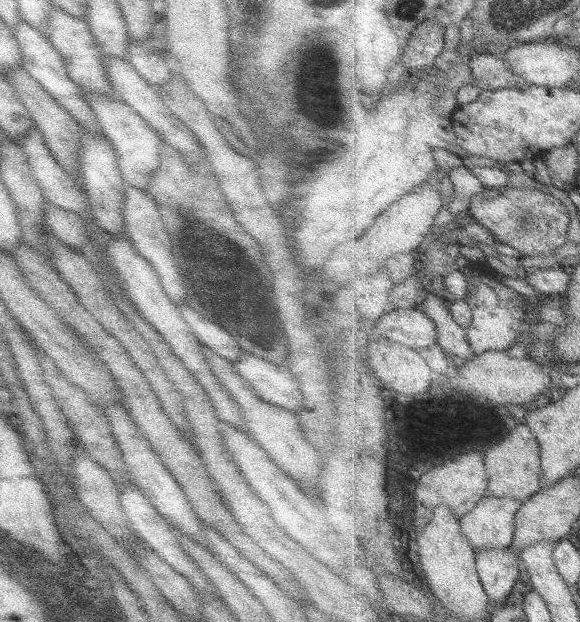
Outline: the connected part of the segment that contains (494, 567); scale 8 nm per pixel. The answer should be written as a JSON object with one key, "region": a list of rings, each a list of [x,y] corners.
{"region":[[[513,549],[478,551],[478,572],[487,593],[498,605],[505,604],[521,577],[522,557]]]}

